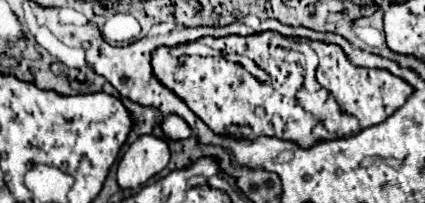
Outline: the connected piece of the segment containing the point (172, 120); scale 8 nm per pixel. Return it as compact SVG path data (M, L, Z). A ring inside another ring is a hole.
M168 115L162 119L162 125L160 125L164 137L168 141L180 141L180 139L188 139L192 137L192 129L186 125L186 121L178 115Z

